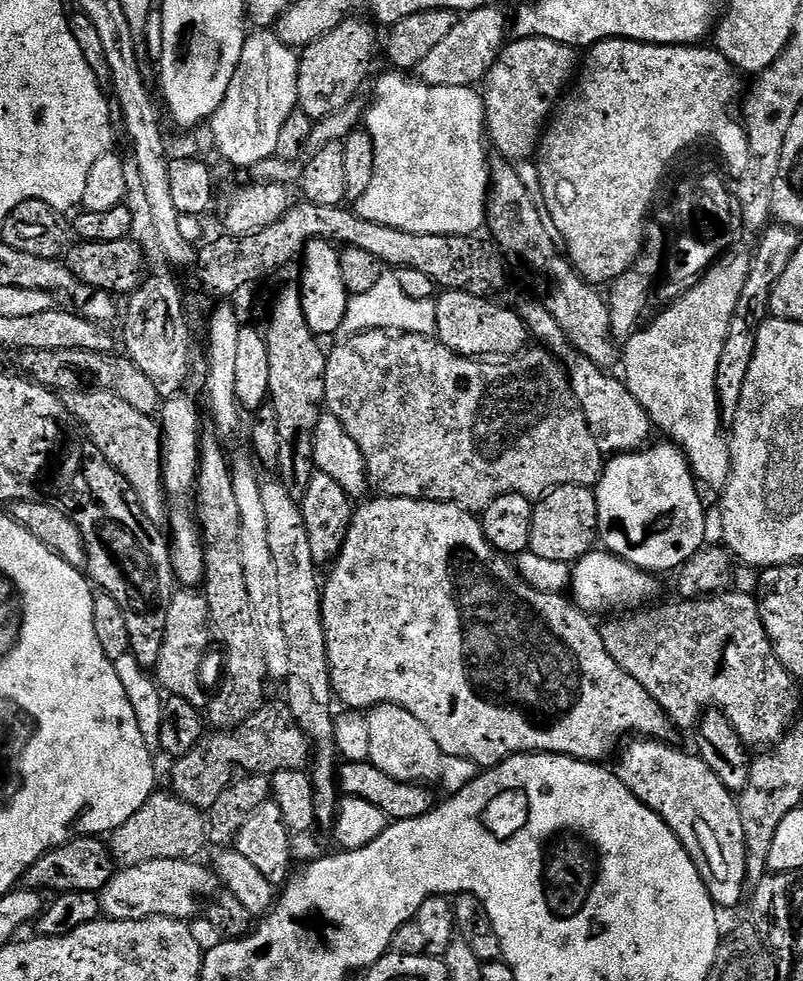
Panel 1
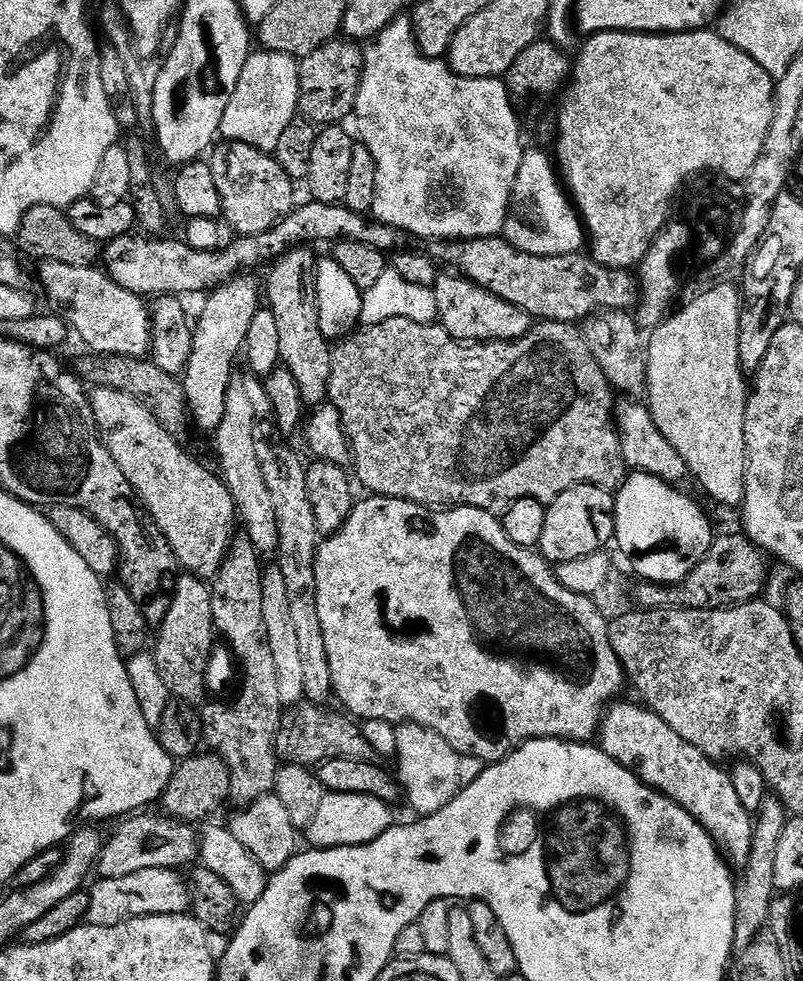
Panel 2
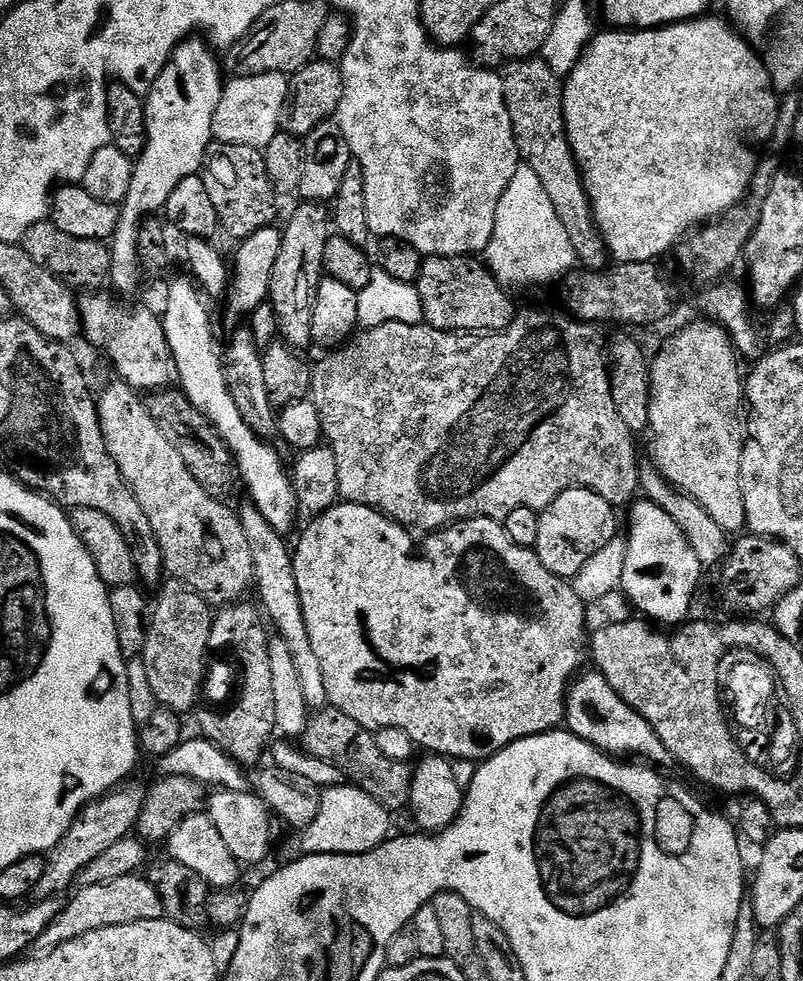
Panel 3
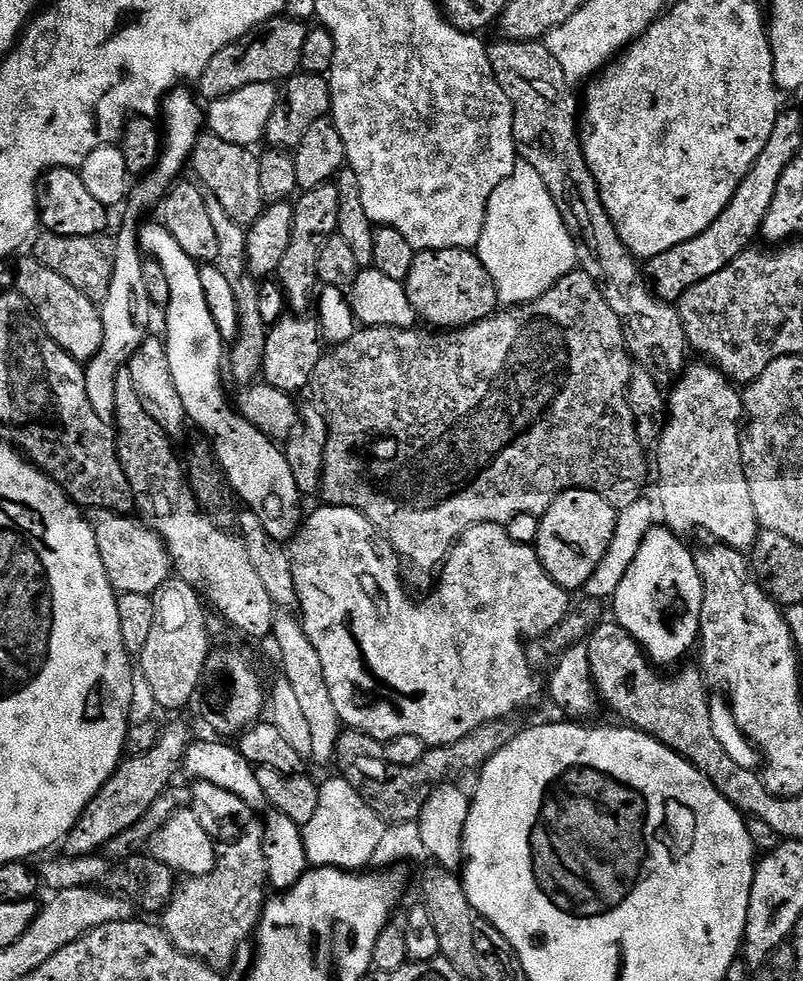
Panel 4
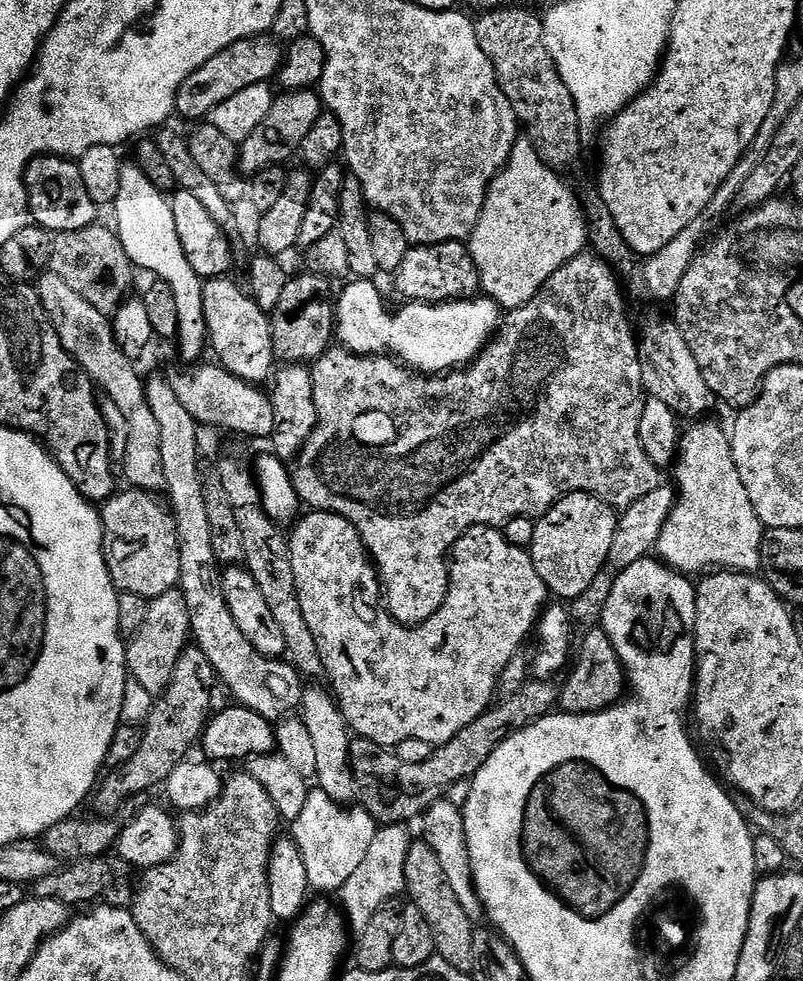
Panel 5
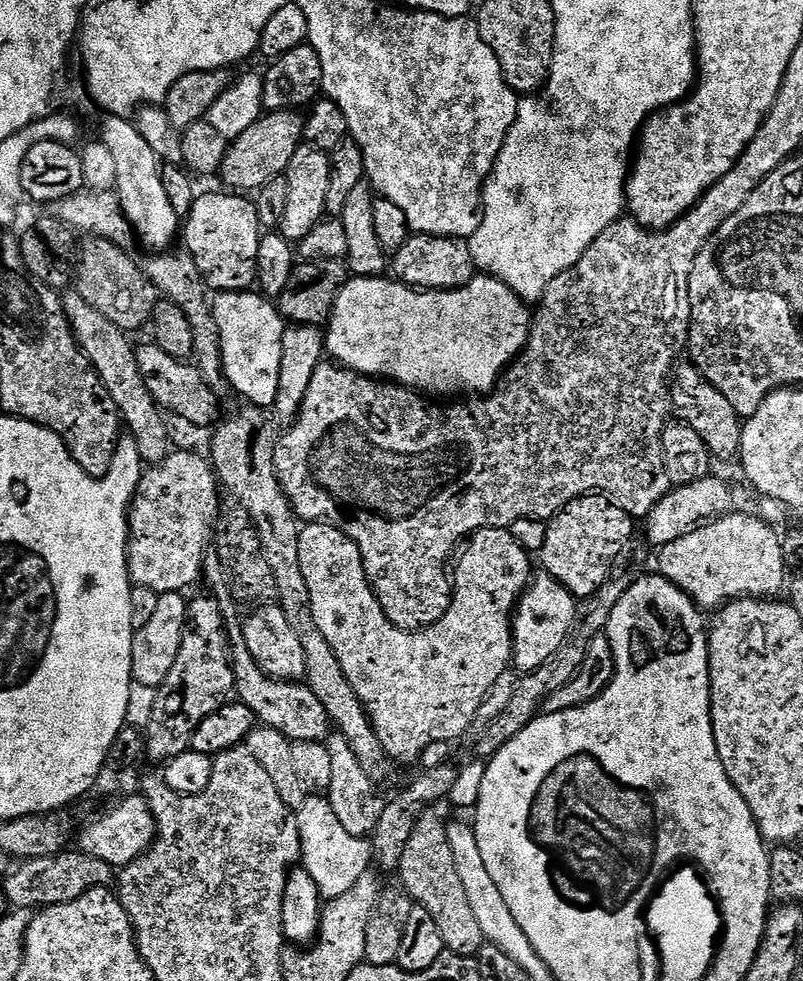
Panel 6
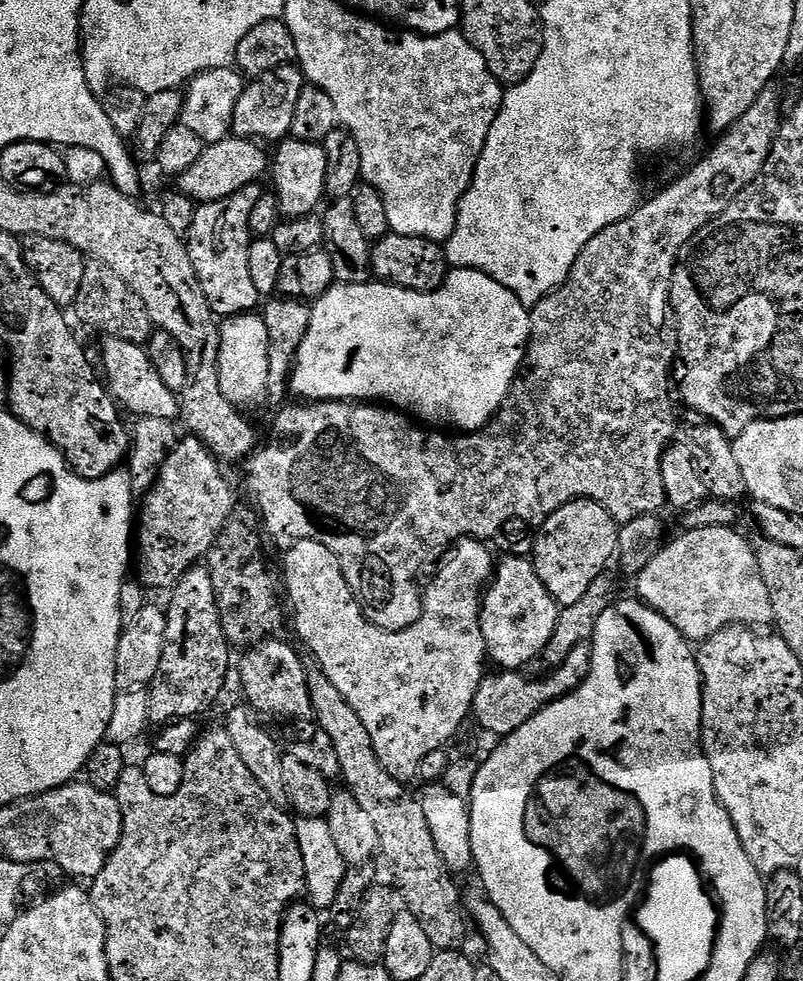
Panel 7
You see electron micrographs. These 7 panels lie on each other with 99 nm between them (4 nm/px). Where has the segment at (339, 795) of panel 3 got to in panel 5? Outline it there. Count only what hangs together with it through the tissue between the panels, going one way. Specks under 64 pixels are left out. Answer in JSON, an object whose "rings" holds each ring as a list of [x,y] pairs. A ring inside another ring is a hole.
{"rings":[[[321,790],[309,791],[302,814],[290,824],[290,835],[306,862],[309,889],[316,891],[317,888],[320,894],[341,889],[350,874],[361,865],[377,829],[378,822],[368,813],[367,807],[345,806]]]}

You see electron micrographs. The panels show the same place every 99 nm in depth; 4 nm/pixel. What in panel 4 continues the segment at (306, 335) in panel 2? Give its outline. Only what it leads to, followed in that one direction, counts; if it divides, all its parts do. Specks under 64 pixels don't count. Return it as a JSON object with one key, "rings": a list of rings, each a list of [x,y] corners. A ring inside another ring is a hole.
{"rings":[[[329,182],[314,186],[314,190],[303,190],[295,197],[293,212],[293,232],[290,246],[283,255],[278,271],[278,283],[284,291],[288,308],[296,314],[308,314],[317,303],[318,289],[318,254],[325,240],[337,235],[338,205],[342,202],[339,183]]]}

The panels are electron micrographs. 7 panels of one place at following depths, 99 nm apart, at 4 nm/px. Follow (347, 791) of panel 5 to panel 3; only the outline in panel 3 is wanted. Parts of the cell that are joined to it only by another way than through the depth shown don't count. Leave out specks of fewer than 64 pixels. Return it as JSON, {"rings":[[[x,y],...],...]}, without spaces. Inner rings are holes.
{"rings":[[[245,503],[244,512],[239,513],[242,530],[246,530],[246,551],[254,558],[255,591],[260,591],[258,604],[272,619],[279,639],[290,646],[290,654],[294,658],[294,666],[298,670],[298,679],[302,685],[302,695],[306,698],[306,706],[310,710],[321,710],[329,707],[326,694],[326,678],[322,674],[322,662],[318,662],[318,654],[314,651],[314,642],[310,642],[310,634],[306,630],[306,618],[302,614],[302,598],[298,590],[298,582],[294,578],[292,565],[293,549],[287,544],[285,537],[262,514],[255,504]]]}

